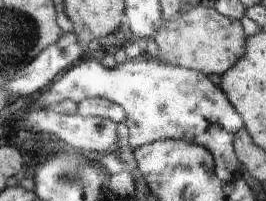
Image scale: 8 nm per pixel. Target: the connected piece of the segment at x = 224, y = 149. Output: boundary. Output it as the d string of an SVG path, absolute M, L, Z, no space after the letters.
M147 55L117 64L113 69L103 67L99 59L87 59L64 72L53 87L42 92L40 101L45 109L62 99L72 99L78 104L88 98L103 98L124 109L132 148L157 140L188 141L210 151L215 159L215 173L222 182L230 183L240 174L235 139L245 127L243 117L204 73L172 66Z

